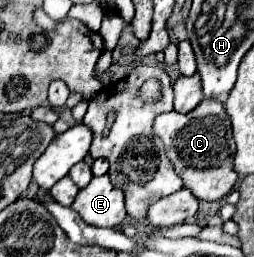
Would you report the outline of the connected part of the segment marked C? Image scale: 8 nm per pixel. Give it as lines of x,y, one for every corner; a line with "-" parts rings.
202,100
188,114
178,114
174,110
160,114
154,120
154,132
164,142
166,156
174,164
176,174
198,200
220,200
230,194
238,180
238,174
234,172
236,144
230,118
220,100

